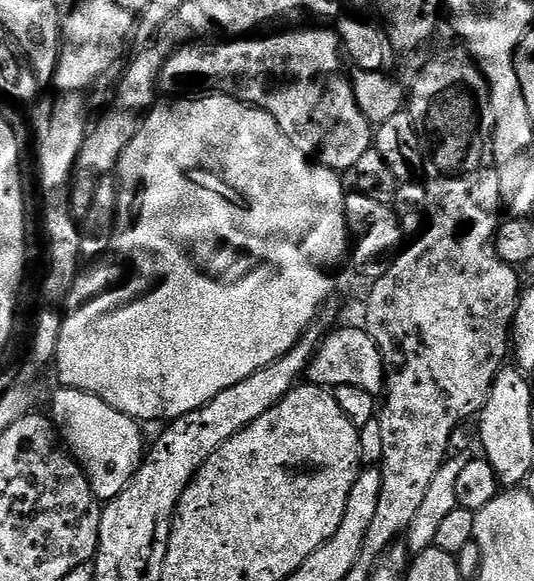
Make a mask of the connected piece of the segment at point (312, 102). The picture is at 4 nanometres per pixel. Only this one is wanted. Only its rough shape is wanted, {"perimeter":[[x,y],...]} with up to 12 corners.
{"perimeter":[[337,29],[199,40],[163,95],[268,112],[319,166],[376,142]]}

